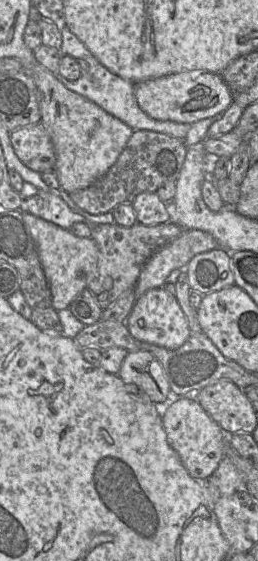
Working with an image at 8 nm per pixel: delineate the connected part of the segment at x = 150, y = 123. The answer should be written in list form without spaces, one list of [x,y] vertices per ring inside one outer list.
[[[60,22],[60,31],[62,34],[62,45],[60,48],[62,54],[72,56],[76,60],[84,59],[89,65],[88,72],[82,74],[77,80],[74,81],[58,75],[58,78],[67,89],[96,103],[107,113],[120,119],[133,130],[151,130],[164,133],[181,140],[185,139],[189,129],[191,128],[191,124],[161,121],[148,116],[137,103],[134,95],[134,83],[110,72],[105,66],[103,66],[85,46],[85,44],[68,28],[67,25],[65,25],[64,22]]]

